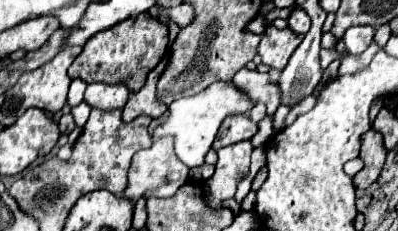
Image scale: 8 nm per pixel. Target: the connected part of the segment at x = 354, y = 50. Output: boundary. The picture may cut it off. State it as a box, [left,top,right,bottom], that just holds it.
[343,26,375,54]

